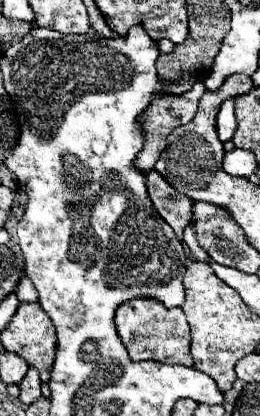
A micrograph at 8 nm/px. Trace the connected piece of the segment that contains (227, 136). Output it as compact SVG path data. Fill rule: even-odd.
M228 99L222 103L218 113L218 137L220 141L230 141L236 131L236 117L234 117L234 99Z

